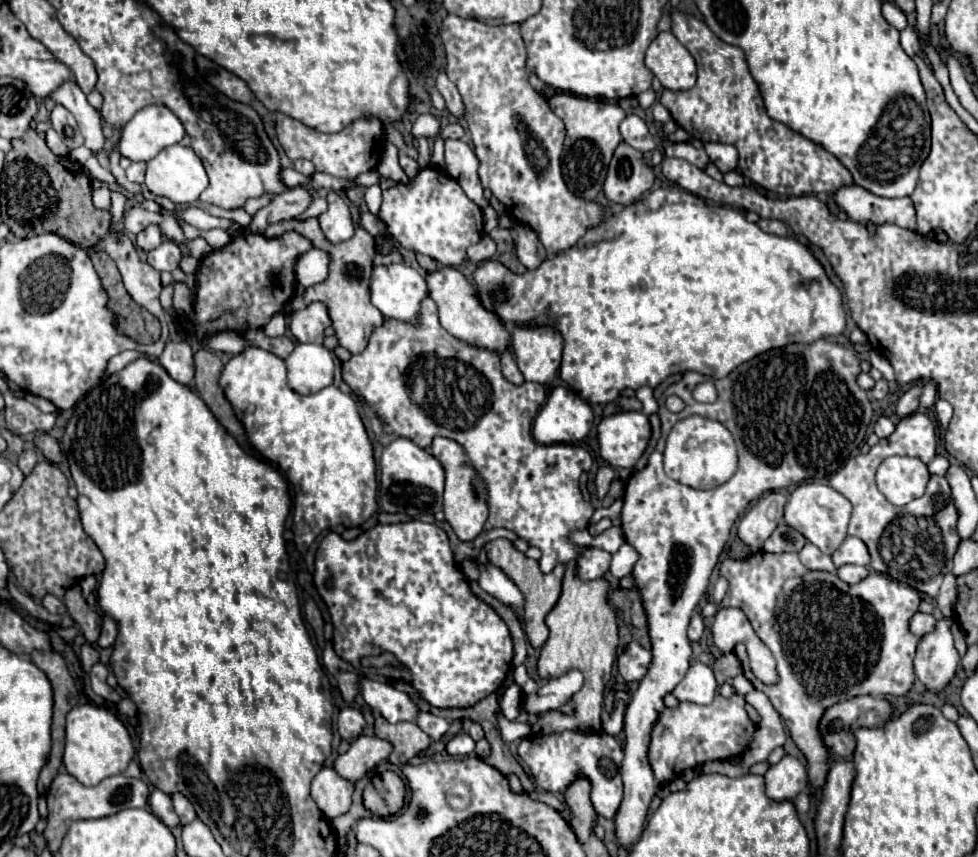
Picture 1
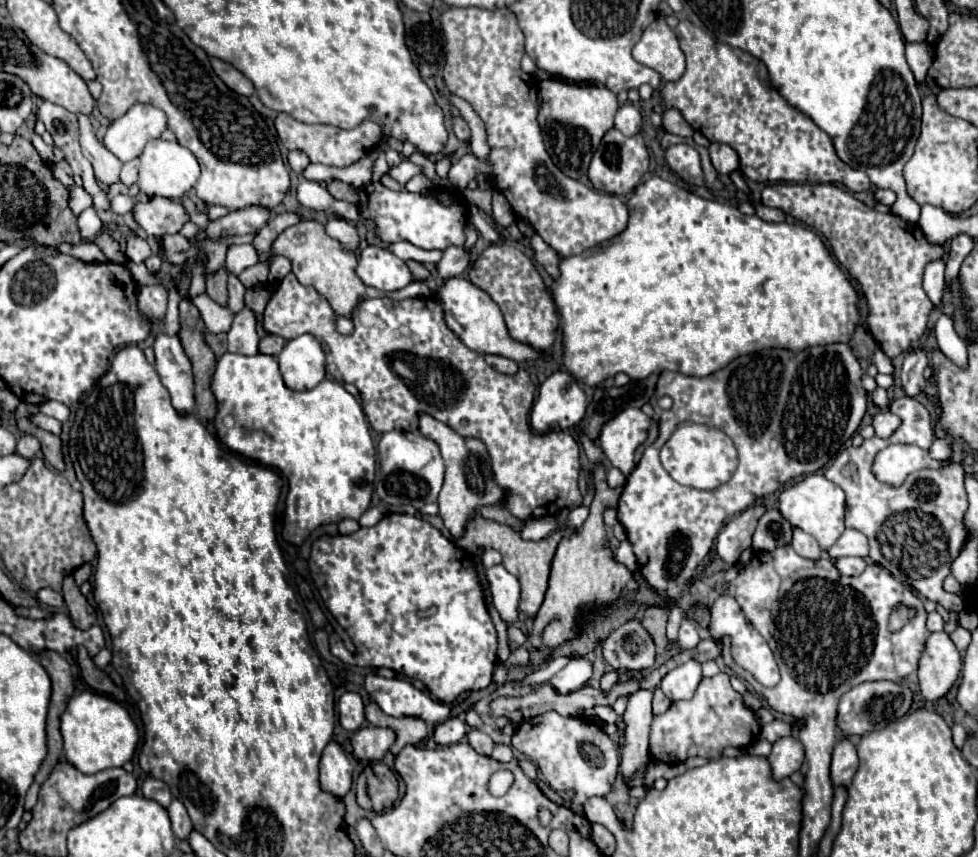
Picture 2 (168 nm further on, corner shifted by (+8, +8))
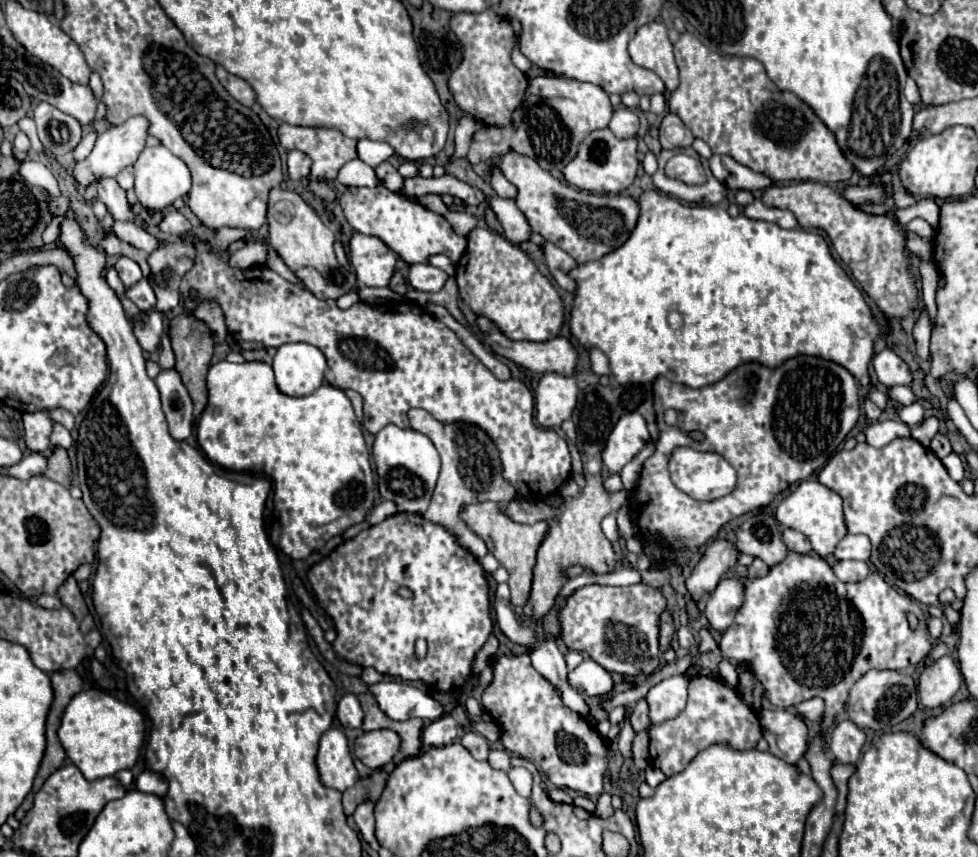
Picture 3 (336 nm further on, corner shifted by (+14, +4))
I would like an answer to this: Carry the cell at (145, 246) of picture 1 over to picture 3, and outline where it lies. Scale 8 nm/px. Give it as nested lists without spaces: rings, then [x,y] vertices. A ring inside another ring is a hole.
[[[122,256],[122,258],[116,262],[114,268],[116,268],[116,272],[118,272],[118,276],[120,276],[120,280],[122,280],[122,284],[124,284],[126,288],[130,288],[130,286],[134,286],[136,282],[142,280],[142,270],[140,270],[140,266],[138,266],[134,260],[126,258],[126,256]]]

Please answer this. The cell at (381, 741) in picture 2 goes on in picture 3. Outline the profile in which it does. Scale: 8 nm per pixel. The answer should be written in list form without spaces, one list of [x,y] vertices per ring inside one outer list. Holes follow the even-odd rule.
[[[372,730],[354,744],[354,754],[372,770],[388,764],[400,750],[400,736],[394,730]]]

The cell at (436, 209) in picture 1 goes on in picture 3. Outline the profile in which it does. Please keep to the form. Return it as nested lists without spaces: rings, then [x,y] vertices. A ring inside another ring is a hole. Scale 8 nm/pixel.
[[[350,186],[340,198],[340,206],[354,230],[368,236],[378,236],[406,264],[428,262],[428,258],[434,254],[444,254],[456,264],[466,250],[466,238],[458,236],[446,218],[440,218],[432,210],[424,208],[418,200],[408,198],[404,194],[394,194],[384,186],[374,188]]]

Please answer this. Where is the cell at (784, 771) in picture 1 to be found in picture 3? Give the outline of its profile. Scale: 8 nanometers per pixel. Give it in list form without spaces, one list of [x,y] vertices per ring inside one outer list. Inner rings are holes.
[[[762,710],[760,724],[770,752],[788,764],[796,764],[808,750],[808,726],[790,710]]]

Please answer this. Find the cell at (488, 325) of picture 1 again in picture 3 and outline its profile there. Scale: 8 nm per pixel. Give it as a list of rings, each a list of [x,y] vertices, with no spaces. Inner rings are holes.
[[[478,316],[476,318],[476,328],[480,332],[486,334],[486,346],[492,348],[492,352],[532,370],[532,372],[540,372],[540,374],[546,374],[546,372],[558,372],[562,376],[572,376],[576,372],[576,364],[578,364],[578,352],[576,348],[572,346],[572,342],[564,336],[556,336],[552,340],[546,340],[546,342],[514,342],[514,340],[508,340],[488,318],[484,316]]]

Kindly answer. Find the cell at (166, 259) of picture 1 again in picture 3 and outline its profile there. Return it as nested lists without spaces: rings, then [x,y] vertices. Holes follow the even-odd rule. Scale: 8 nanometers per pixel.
[[[140,280],[140,284],[134,284],[132,288],[126,290],[126,296],[142,310],[142,312],[152,312],[156,306],[156,296],[148,284],[148,280]]]

